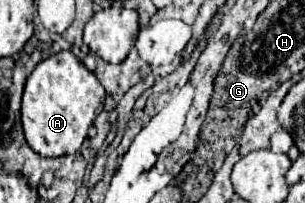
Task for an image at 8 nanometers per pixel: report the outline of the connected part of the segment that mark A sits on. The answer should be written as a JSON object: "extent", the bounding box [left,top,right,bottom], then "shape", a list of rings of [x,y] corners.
{"extent":[22,51,104,157],"shape":[[[60,51],[36,65],[22,97],[22,127],[28,145],[42,157],[76,153],[104,107],[104,87],[72,51]]]}

